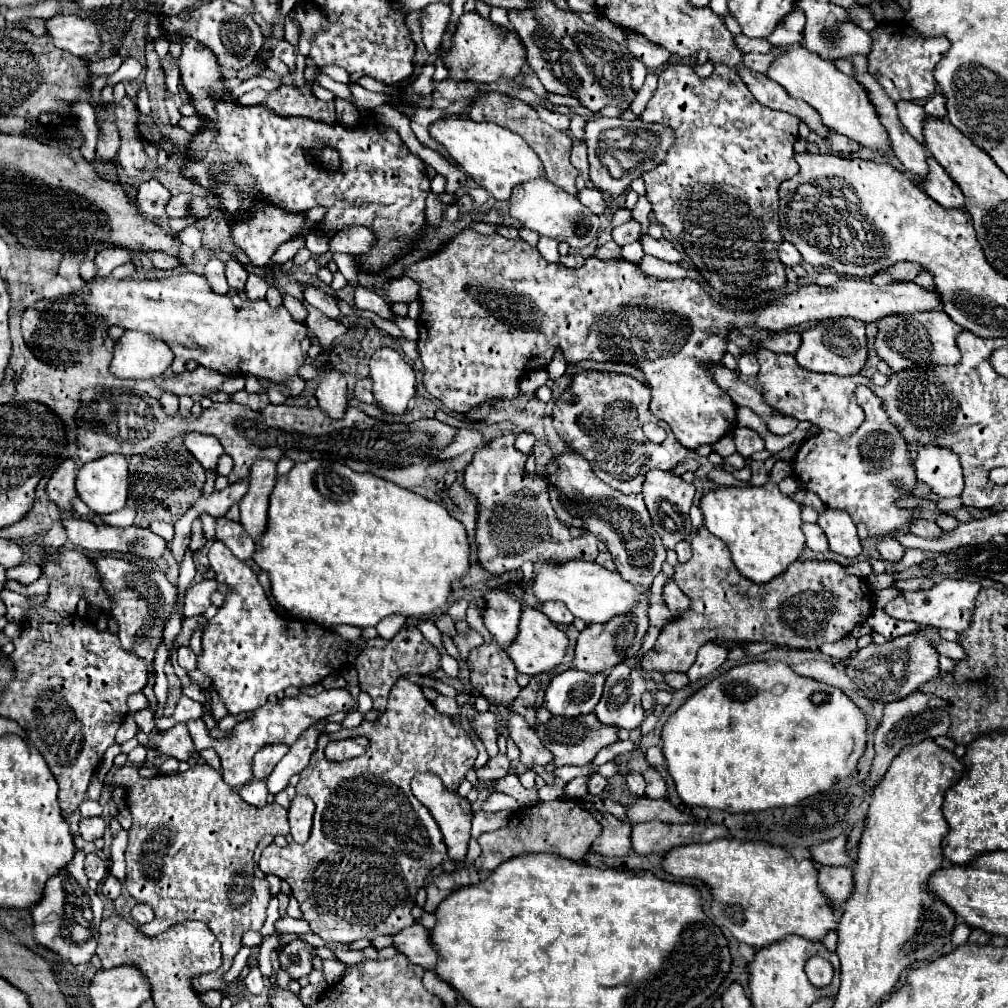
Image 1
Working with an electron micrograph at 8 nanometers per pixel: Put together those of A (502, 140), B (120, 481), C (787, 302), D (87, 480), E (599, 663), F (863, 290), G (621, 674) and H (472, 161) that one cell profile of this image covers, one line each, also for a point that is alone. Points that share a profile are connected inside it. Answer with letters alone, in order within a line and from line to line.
A H
B D
C F
E
G

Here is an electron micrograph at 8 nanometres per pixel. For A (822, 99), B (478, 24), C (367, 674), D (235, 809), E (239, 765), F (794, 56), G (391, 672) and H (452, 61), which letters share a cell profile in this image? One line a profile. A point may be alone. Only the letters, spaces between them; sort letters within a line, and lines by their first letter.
A F
B H
C G
D
E

